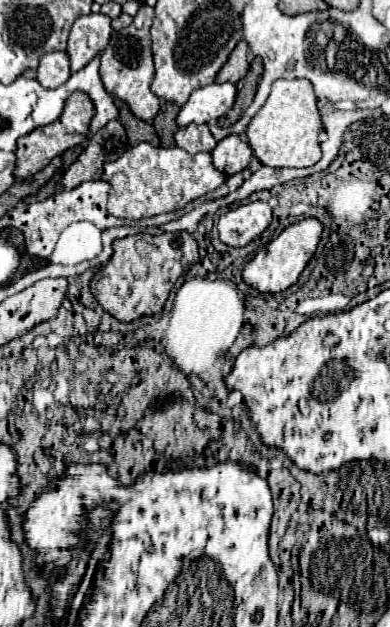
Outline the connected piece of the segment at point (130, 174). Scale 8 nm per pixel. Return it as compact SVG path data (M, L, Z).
M138 143L128 149L116 161L104 165L104 181L110 183L108 213L122 219L144 219L160 213L182 209L186 203L214 191L226 181L226 175L214 169L210 153L188 155L180 147L152 147L150 143Z

